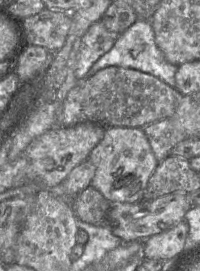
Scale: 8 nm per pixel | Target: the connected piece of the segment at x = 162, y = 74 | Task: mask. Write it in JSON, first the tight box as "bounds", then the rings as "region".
{"bounds":[86,19,176,87],"region":[[[138,19],[128,29],[119,34],[113,47],[102,55],[89,69],[86,78],[108,66],[120,66],[148,73],[162,80],[171,87],[176,86],[176,65],[167,62],[155,43],[155,35],[150,20]]]}

